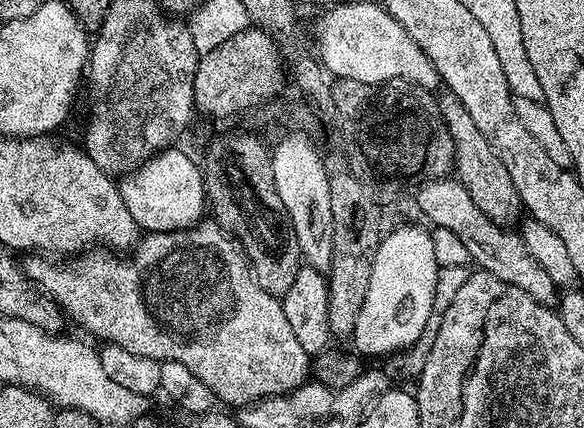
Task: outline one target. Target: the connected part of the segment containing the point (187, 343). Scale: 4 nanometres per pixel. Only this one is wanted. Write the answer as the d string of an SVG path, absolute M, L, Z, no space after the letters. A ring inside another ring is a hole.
M215 220L201 221L186 230L157 230L145 233L137 241L131 256L115 256L110 252L107 252L108 254L92 253L96 252L81 253L75 259L77 262L73 266L55 266L54 263L44 259L47 257L38 256L42 258L32 258L29 262L25 261L23 267L25 274L36 283L41 291L52 296L60 294L58 305L61 311L71 321L73 318L82 329L89 330L93 334L93 336L91 335L93 339L101 338L99 340L101 343L121 346L126 348L126 352L134 352L134 356L146 356L159 363L186 364L186 368L190 368L190 372L194 372L194 376L198 376L198 380L202 380L202 384L206 384L206 388L210 388L210 392L214 392L217 403L224 405L225 402L228 406L236 406L235 408L250 406L253 402L263 401L264 398L287 396L309 381L310 356L306 352L306 348L302 348L302 344L298 344L298 340L294 340L294 332L290 329L289 322L286 321L286 312L281 299L277 295L268 294L256 283L256 278L252 275L252 268L248 265L248 257L240 247L240 243L231 234L225 232Z

